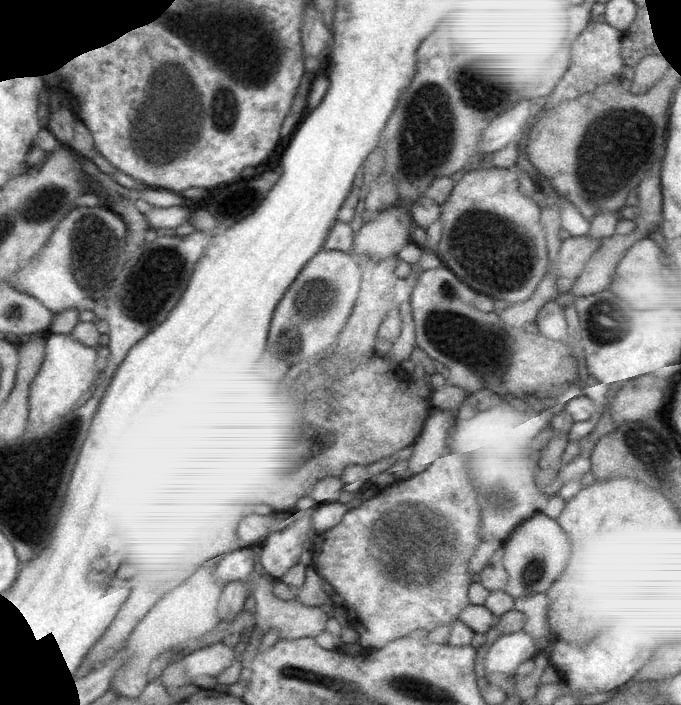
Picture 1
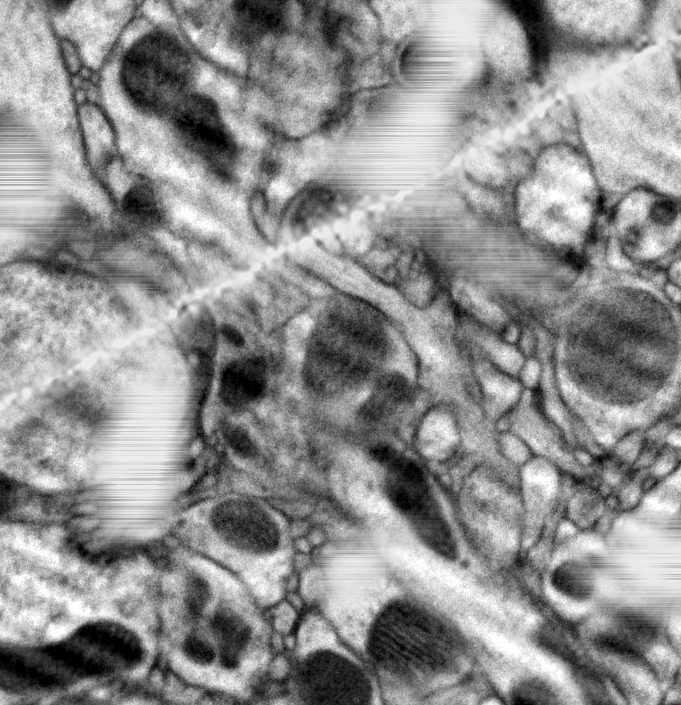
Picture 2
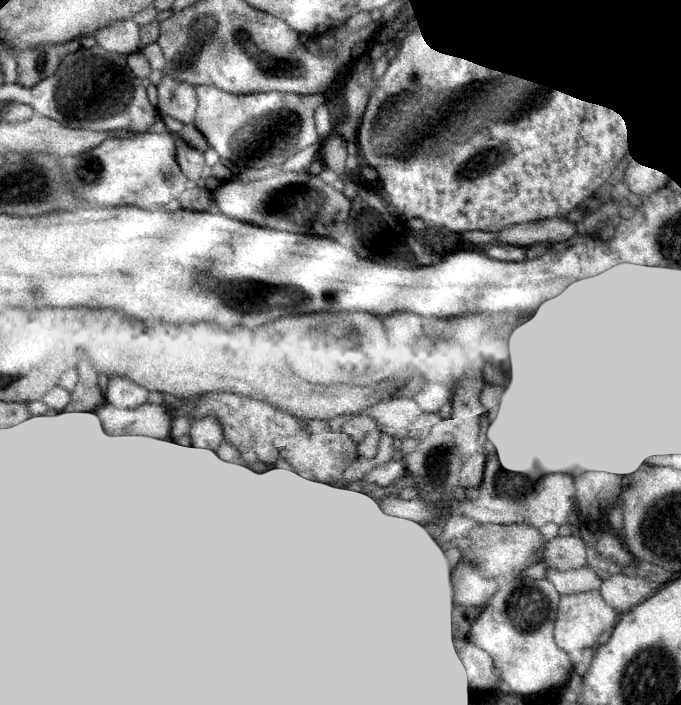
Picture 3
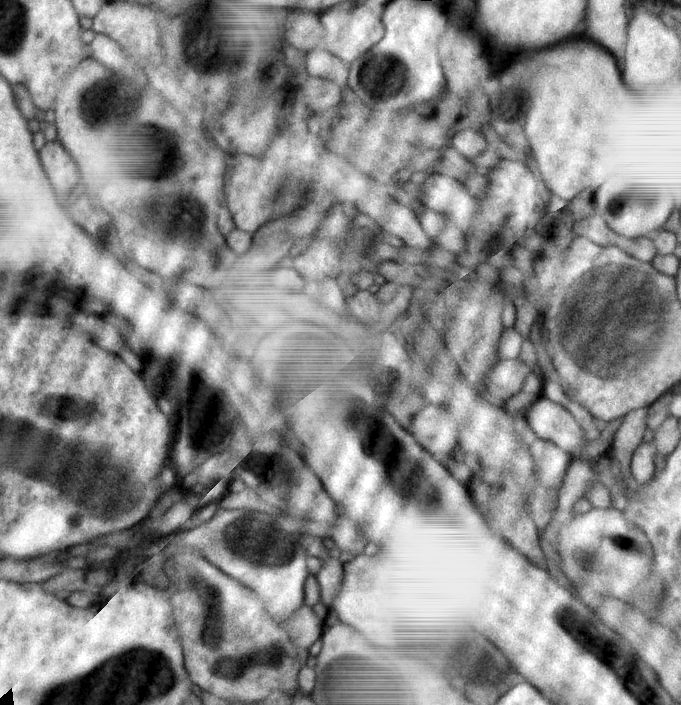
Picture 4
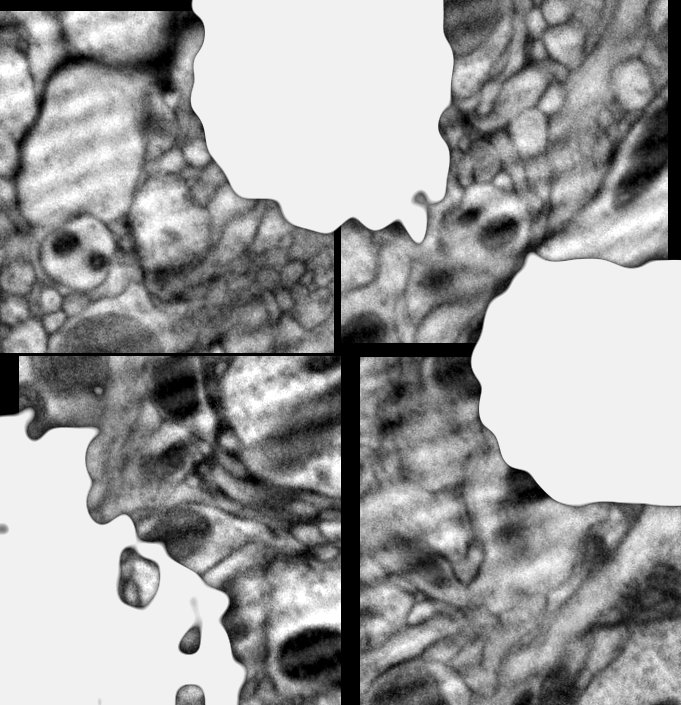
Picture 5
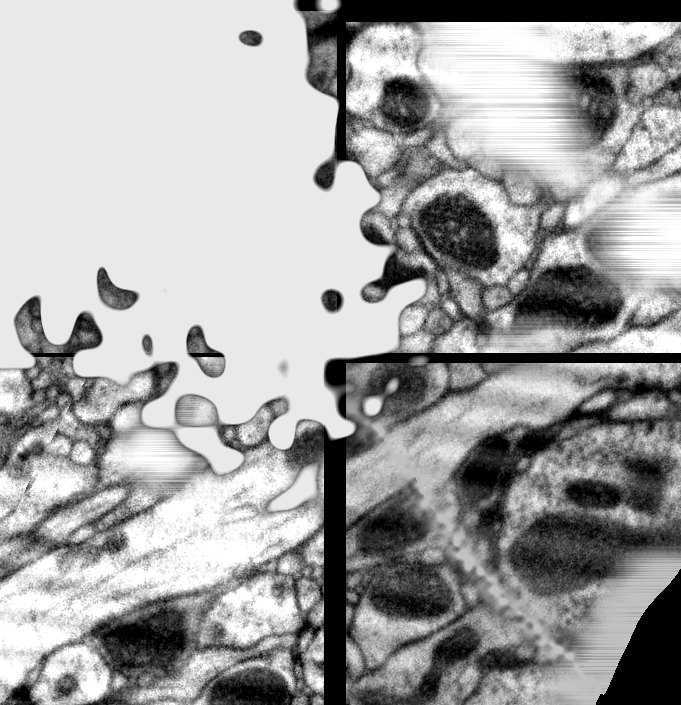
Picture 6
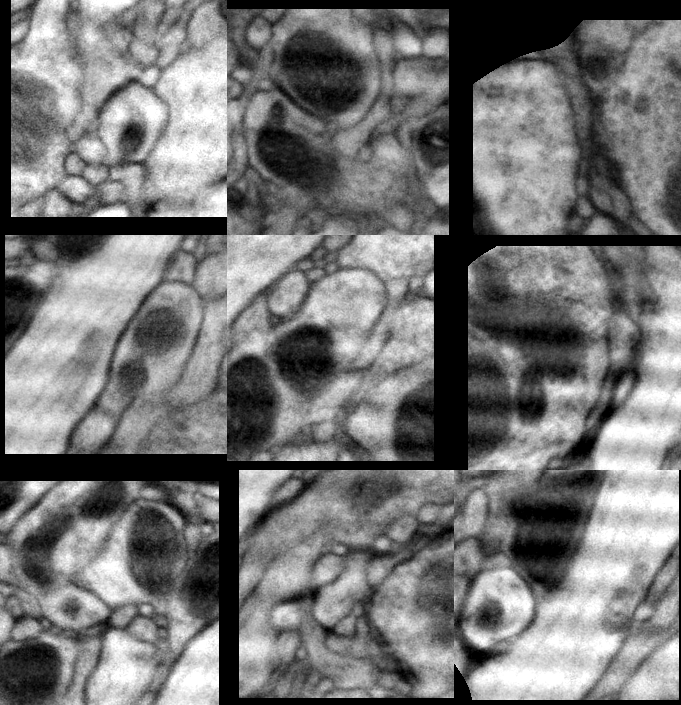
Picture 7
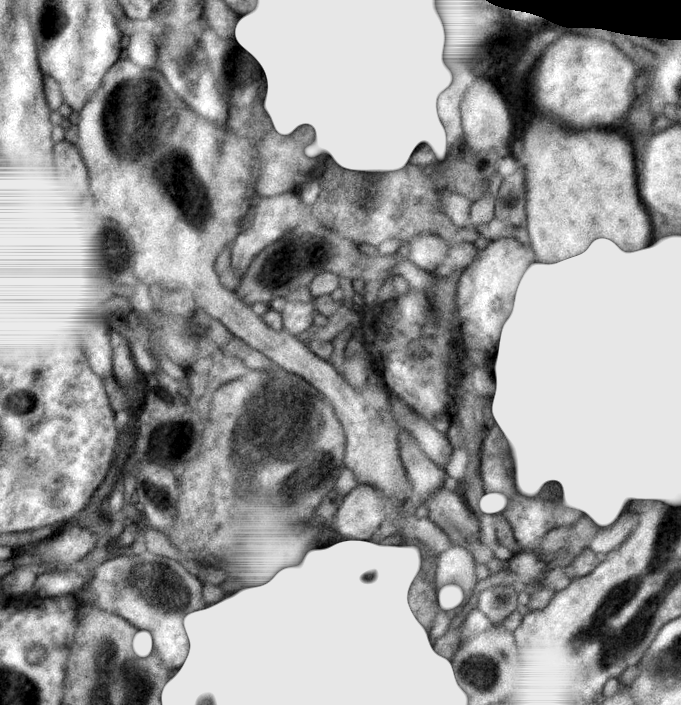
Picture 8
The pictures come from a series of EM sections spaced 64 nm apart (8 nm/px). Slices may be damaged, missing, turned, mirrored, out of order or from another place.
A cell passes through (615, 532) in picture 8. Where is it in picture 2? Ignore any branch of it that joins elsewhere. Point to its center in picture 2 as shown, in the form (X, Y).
(680, 436)

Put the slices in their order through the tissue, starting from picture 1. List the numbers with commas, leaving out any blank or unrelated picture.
1, 7, 6, 3, 4, 5, 2, 8

